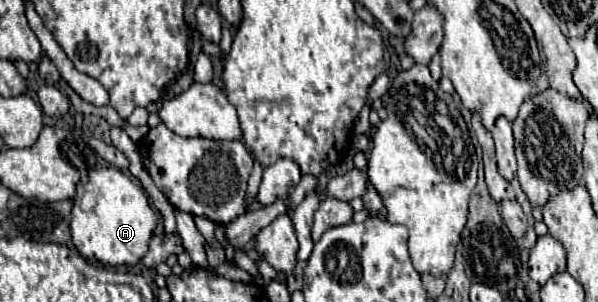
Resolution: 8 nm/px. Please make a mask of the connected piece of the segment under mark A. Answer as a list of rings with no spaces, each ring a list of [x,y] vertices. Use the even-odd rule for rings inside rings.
[[[98,168],[88,174],[76,188],[76,198],[70,214],[70,232],[74,248],[88,260],[98,260],[108,266],[138,264],[148,252],[148,242],[156,228],[156,214],[146,192],[130,176],[118,168]],[[90,198],[90,204],[86,204]]]

